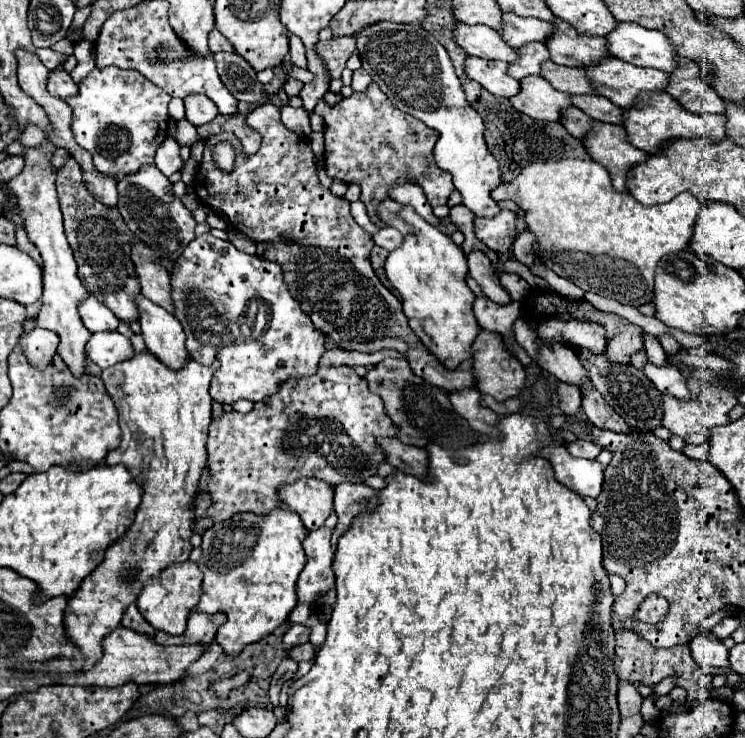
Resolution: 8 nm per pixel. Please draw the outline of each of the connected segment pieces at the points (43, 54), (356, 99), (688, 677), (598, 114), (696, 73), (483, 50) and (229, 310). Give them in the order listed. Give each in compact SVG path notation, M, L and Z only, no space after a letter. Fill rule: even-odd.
M40 48L36 54L38 54L38 58L42 60L42 64L44 64L48 70L54 70L54 68L56 68L56 62L60 60L60 54L54 52L54 50L50 50L50 48Z
M374 82L366 92L354 92L350 98L342 98L334 106L318 100L314 112L326 122L324 166L328 176L346 184L360 184L360 200L366 204L368 216L376 226L384 226L376 218L378 202L384 200L388 196L388 188L400 184L406 174L414 176L414 182L422 186L430 206L448 202L448 196L454 190L452 174L440 170L432 156L438 132L428 128L424 122L400 112Z
M614 624L616 630L616 674L620 680L628 680L634 684L658 684L662 678L666 676L678 676L676 686L686 688L688 692L688 704L696 706L702 700L708 698L708 692L698 684L698 680L704 676L704 670L694 662L692 652L688 646L674 646L674 648L654 648L650 642L646 642L644 638L640 638L638 634L632 634L628 630L624 630L620 624Z
M590 94L576 96L576 106L596 122L608 122L608 124L618 124L618 126L624 124L622 108L612 104L604 96L600 96L600 98L592 98Z
M686 60L680 70L672 72L672 86L668 86L668 94L672 94L686 110L696 114L724 114L724 100L718 96L714 86L708 82L714 66L700 68L696 62Z
M458 22L456 40L470 56L478 56L486 60L504 60L504 62L516 62L520 58L516 48L504 42L498 30L492 30L484 24L468 26Z
M202 234L194 238L172 264L170 284L174 316L180 320L186 334L186 350L204 366L218 360L218 368L210 384L210 396L216 402L234 404L242 398L258 402L274 394L278 384L284 380L312 376L318 370L318 360L326 352L324 334L312 326L312 320L290 296L288 286L282 280L282 268L276 262L244 254L226 240Z

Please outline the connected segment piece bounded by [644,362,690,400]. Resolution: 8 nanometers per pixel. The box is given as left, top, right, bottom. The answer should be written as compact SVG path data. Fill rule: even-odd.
M646 364L644 368L644 374L654 382L654 386L662 392L662 394L668 394L668 396L674 396L678 400L688 400L690 396L690 390L686 386L686 378L680 374L678 368L674 366L664 366L664 368L658 368L654 364Z

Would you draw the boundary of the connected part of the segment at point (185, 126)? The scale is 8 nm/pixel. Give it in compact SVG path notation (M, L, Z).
M186 118L178 122L178 136L176 136L176 142L178 142L180 146L184 146L184 144L190 146L190 144L194 144L198 138L200 138L200 136L196 134L196 126L192 126Z

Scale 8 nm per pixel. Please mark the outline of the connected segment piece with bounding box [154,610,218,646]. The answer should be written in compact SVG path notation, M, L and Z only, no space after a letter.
M192 610L188 616L188 626L186 632L180 636L172 636L168 632L156 632L154 638L160 644L194 644L200 642L204 646L208 646L214 638L218 630L218 618L214 614L204 614L198 610Z

